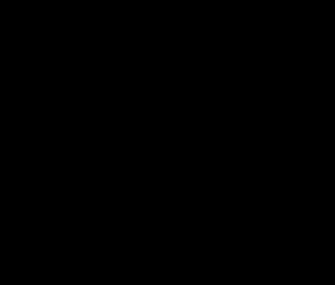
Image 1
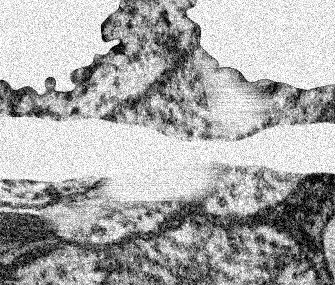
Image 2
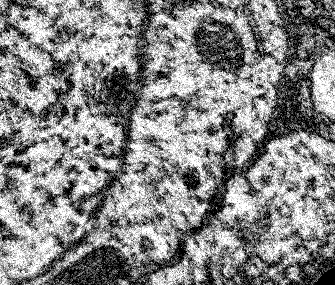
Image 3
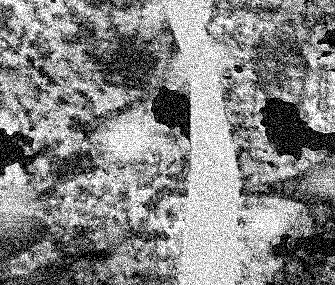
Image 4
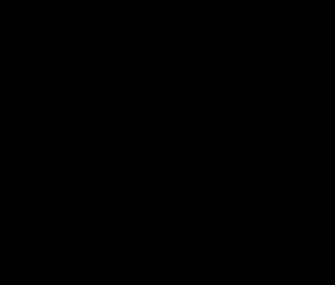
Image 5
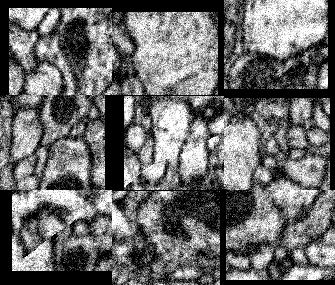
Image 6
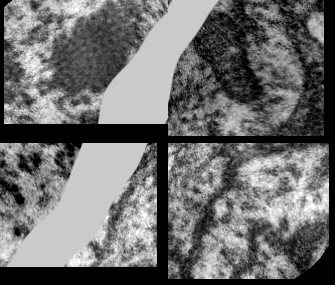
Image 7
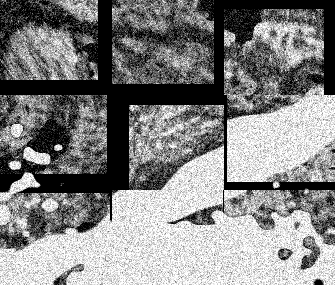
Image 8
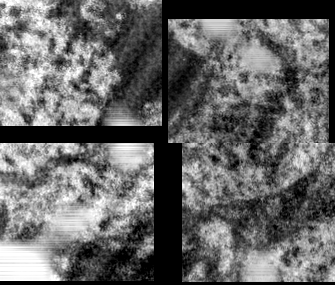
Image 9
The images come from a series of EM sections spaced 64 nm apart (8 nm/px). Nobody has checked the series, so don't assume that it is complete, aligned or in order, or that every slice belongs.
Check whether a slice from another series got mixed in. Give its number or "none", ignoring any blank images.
6

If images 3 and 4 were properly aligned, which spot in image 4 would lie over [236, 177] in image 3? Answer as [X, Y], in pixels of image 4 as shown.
[173, 192]

